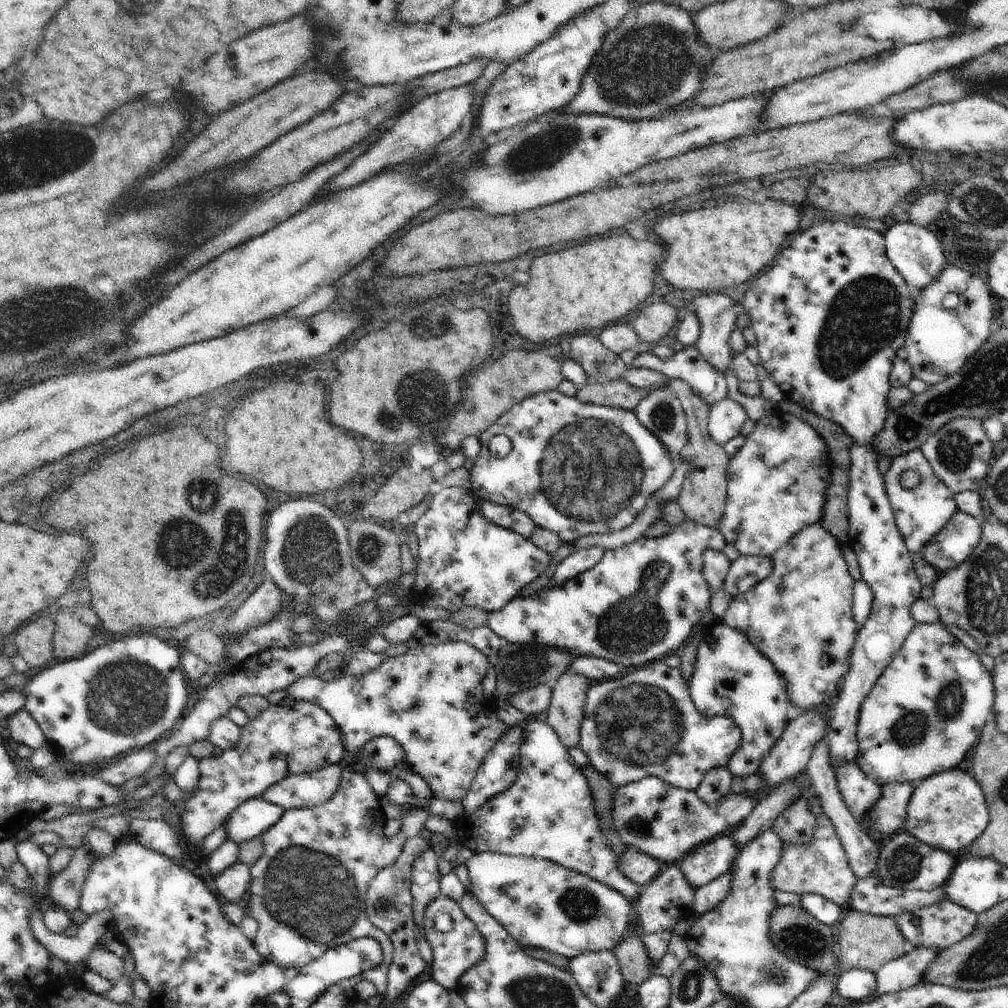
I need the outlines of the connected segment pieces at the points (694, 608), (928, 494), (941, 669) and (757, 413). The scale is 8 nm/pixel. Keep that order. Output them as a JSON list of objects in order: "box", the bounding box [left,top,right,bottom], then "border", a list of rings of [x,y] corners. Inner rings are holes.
[{"box":[487,518,725,670],"border":[[[685,518],[661,538],[639,538],[629,546],[607,550],[591,570],[559,588],[541,588],[541,592],[525,600],[517,594],[501,610],[489,614],[487,626],[499,638],[505,638],[507,644],[545,644],[567,650],[575,658],[603,658],[627,670],[647,666],[677,652],[679,646],[691,638],[691,628],[705,616],[711,604],[711,590],[703,578],[703,554],[705,550],[721,552],[725,544],[719,530],[699,526]]]},{"box":[883,448,957,556],"border":[[[919,448],[893,458],[887,472],[883,474],[883,480],[885,480],[885,490],[887,490],[887,496],[889,496],[889,502],[891,502],[891,510],[895,514],[895,526],[897,526],[899,534],[903,536],[903,542],[905,542],[909,554],[919,554],[921,556],[923,548],[929,546],[929,542],[933,542],[933,536],[957,512],[955,494],[937,478],[937,474],[931,470],[929,462],[925,460],[925,456],[921,454]],[[905,470],[913,470],[913,472],[919,474],[919,484],[913,490],[903,490],[899,486],[899,476]]]},{"box":[855,620,993,786],"border":[[[941,620],[933,624],[917,624],[905,636],[905,642],[859,708],[857,740],[861,756],[855,764],[879,786],[893,782],[913,784],[915,780],[921,782],[935,774],[953,770],[963,762],[967,750],[977,744],[983,726],[991,718],[993,700],[993,674],[979,662],[979,654],[967,650],[955,636],[951,636]]]},{"box":[725,366,777,422],"border":[[[731,366],[725,370],[725,378],[727,378],[727,398],[731,398],[733,402],[737,402],[741,408],[745,408],[749,420],[757,422],[763,416],[767,416],[767,414],[771,414],[771,412],[777,410],[777,406],[775,406],[773,400],[765,400],[763,396],[747,398],[745,394],[741,394],[739,392],[739,380],[737,380],[735,372],[731,370]]]}]

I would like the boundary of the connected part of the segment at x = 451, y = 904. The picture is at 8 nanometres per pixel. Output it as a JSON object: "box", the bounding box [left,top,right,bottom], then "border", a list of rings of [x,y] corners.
{"box":[421,896,485,992],"border":[[[437,896],[433,902],[427,904],[423,912],[423,924],[421,924],[427,942],[433,950],[433,962],[431,962],[431,980],[437,982],[447,992],[453,992],[457,988],[457,982],[465,970],[471,966],[477,966],[485,954],[485,940],[475,928],[475,924],[463,914],[459,904],[451,898]]]}

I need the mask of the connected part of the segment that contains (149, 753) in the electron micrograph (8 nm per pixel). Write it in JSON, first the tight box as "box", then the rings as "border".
{"box":[99,746,157,788],"border":[[[149,746],[145,750],[135,750],[131,754],[121,756],[115,762],[107,762],[107,766],[99,770],[99,778],[117,786],[117,788],[121,788],[129,780],[145,776],[149,772],[149,768],[153,766],[155,758],[157,758],[157,754]]]}

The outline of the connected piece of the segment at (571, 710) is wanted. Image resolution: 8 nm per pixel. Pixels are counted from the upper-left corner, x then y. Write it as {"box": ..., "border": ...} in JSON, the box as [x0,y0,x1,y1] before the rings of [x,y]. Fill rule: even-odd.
{"box":[547,670,591,750],"border":[[[565,670],[551,686],[551,704],[547,708],[547,724],[559,736],[559,742],[571,750],[579,746],[579,728],[585,714],[585,698],[591,680],[583,674]]]}

